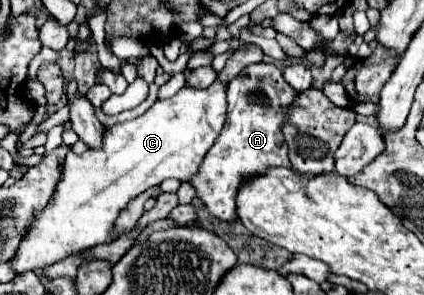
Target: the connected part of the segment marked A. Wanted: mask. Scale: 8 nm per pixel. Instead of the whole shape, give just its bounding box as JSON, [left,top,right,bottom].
[189,64,297,222]

